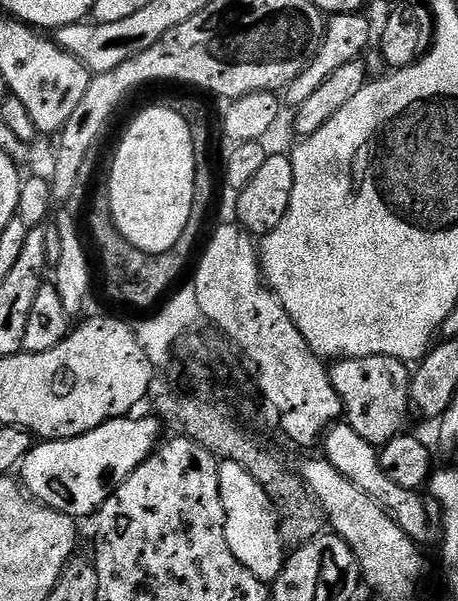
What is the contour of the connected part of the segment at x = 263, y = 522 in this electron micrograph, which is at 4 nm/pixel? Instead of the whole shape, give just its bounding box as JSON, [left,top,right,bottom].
[219,462,285,583]

